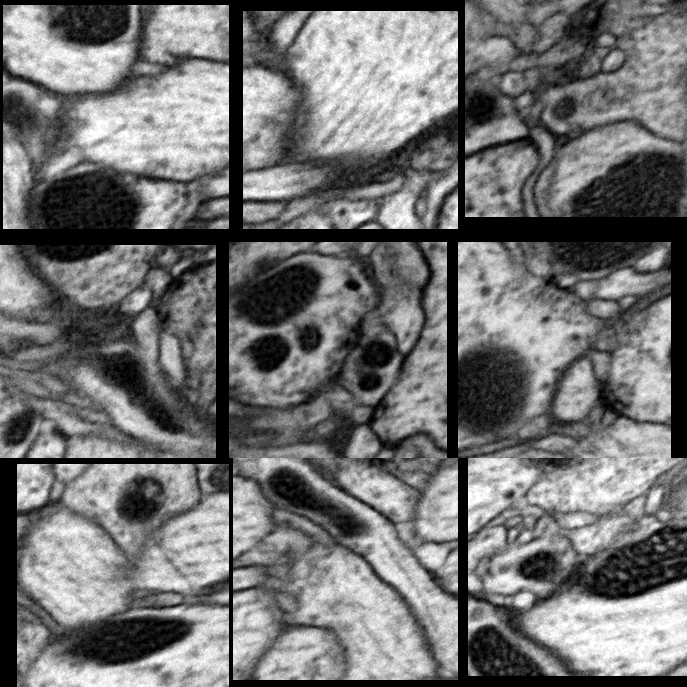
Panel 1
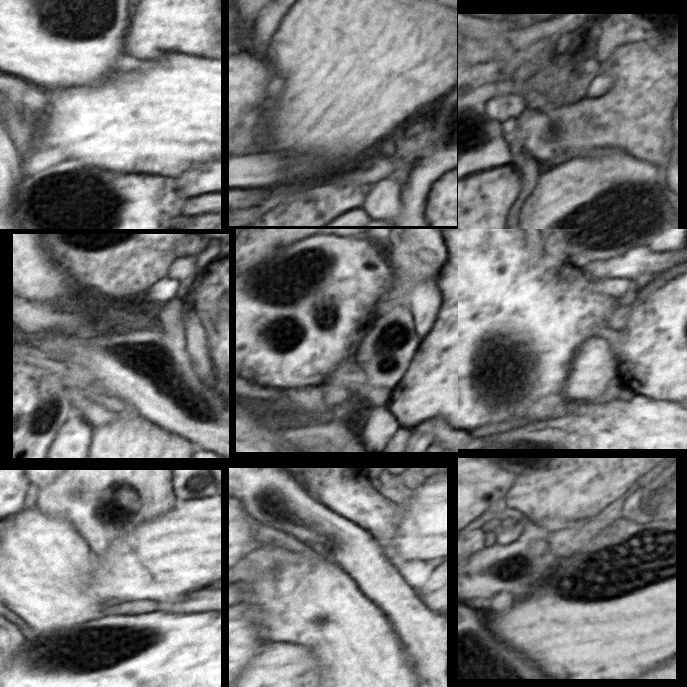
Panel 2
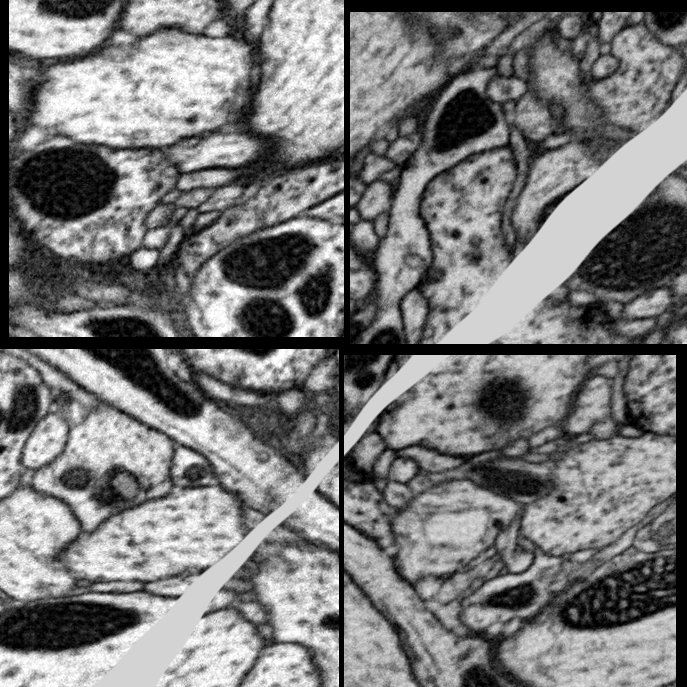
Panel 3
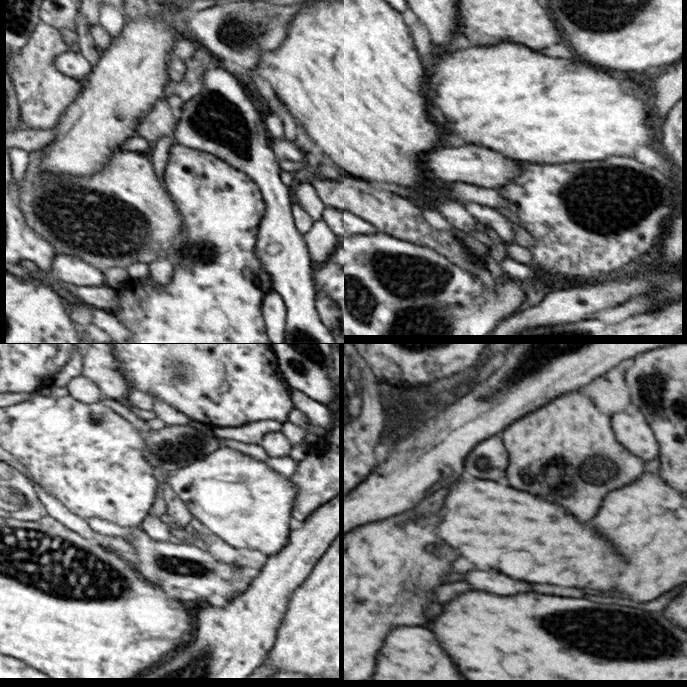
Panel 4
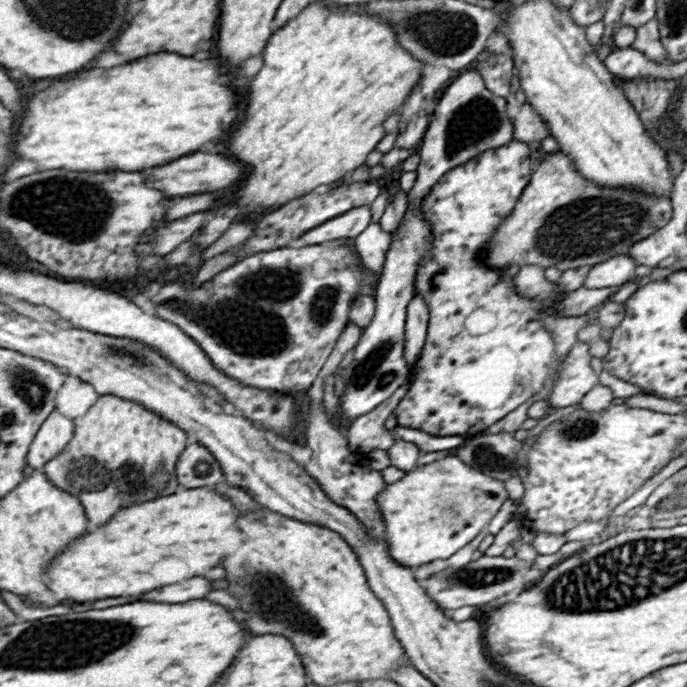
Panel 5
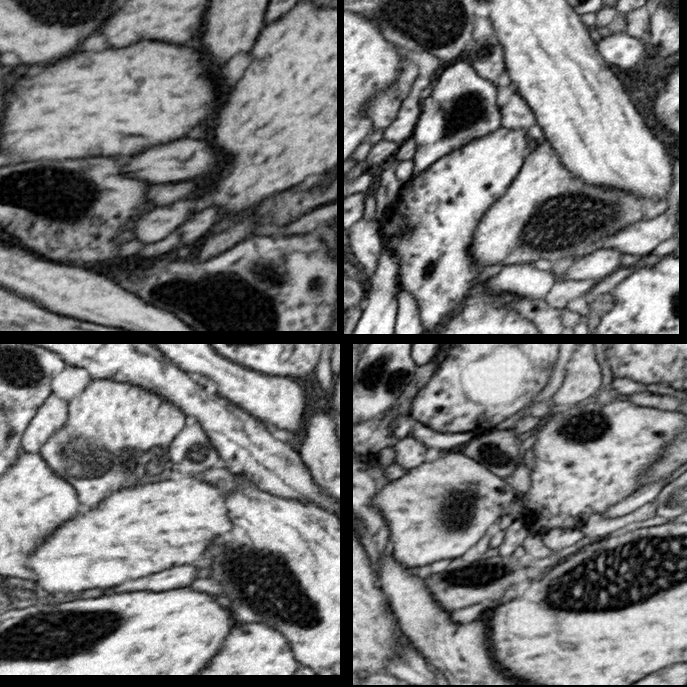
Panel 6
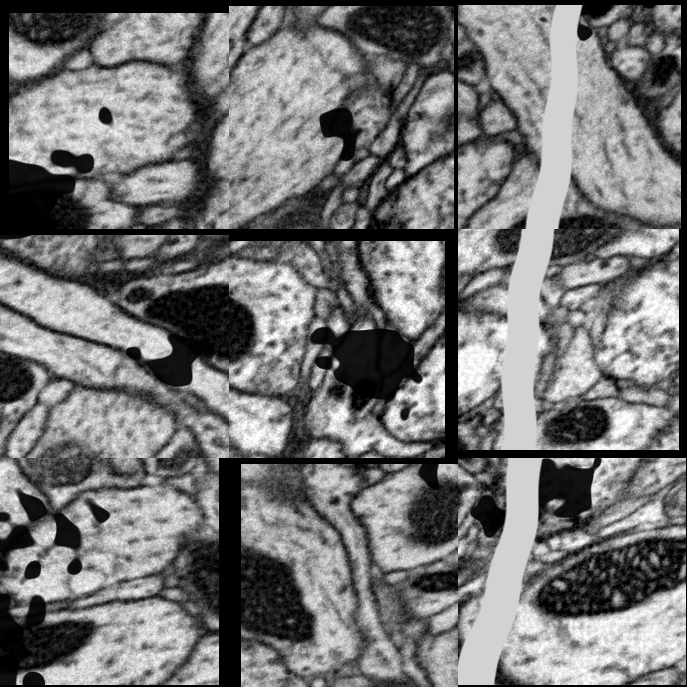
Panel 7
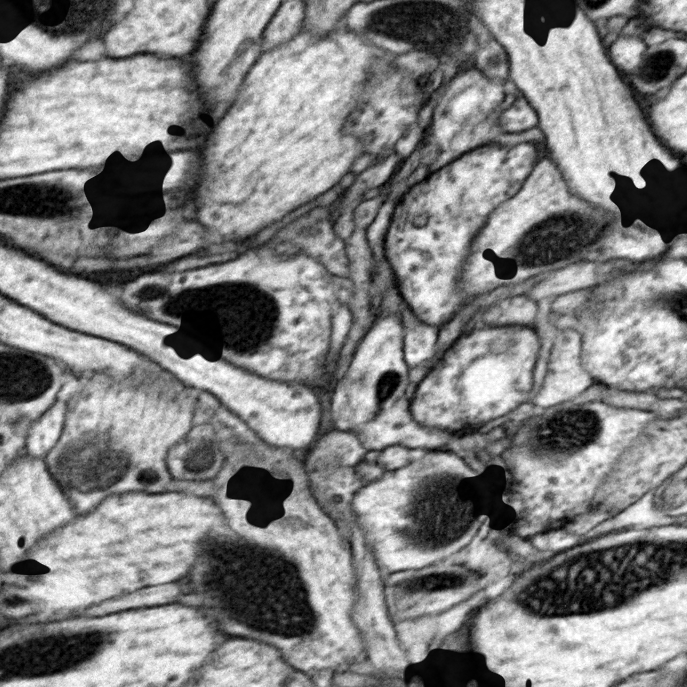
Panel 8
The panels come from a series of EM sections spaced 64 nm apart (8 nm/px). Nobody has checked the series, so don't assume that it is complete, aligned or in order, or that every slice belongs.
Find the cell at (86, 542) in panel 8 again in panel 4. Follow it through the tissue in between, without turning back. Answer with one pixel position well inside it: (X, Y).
(524, 537)

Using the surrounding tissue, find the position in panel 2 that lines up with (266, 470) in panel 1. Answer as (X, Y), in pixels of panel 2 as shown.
(251, 486)

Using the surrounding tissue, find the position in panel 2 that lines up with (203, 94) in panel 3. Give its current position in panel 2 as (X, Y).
(202, 117)

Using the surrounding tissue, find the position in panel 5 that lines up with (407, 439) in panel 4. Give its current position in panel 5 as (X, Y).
(279, 447)

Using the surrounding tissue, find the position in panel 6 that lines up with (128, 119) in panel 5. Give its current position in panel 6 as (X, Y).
(121, 106)

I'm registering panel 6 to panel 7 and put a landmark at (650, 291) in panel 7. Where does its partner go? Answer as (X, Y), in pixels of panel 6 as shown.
(633, 286)

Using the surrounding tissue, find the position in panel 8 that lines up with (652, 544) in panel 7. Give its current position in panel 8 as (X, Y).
(642, 544)

